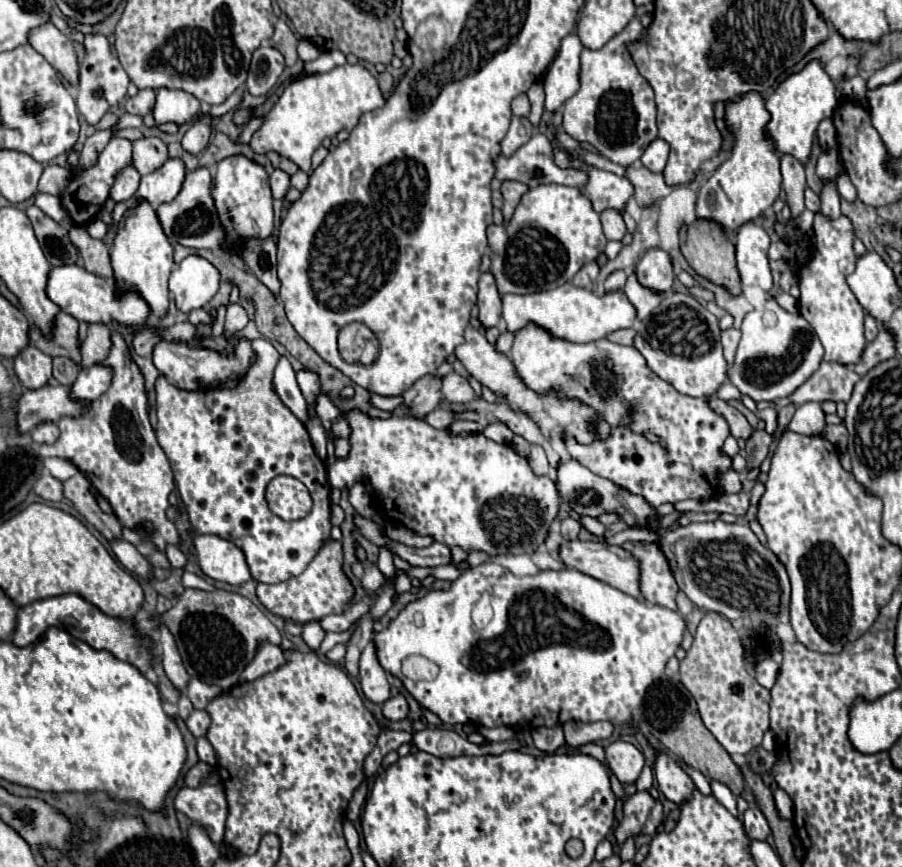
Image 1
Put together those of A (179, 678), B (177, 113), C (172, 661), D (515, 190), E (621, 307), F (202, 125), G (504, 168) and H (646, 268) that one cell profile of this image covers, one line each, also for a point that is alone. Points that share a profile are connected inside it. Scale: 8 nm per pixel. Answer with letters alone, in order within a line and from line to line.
A C
B
D
E
F
G
H

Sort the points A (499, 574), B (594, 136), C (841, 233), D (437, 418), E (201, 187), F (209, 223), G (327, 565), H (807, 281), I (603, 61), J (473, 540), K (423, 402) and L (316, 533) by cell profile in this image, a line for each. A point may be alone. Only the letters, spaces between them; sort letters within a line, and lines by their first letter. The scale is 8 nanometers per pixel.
A
B I
C H
D
E F
G
J
K
L

